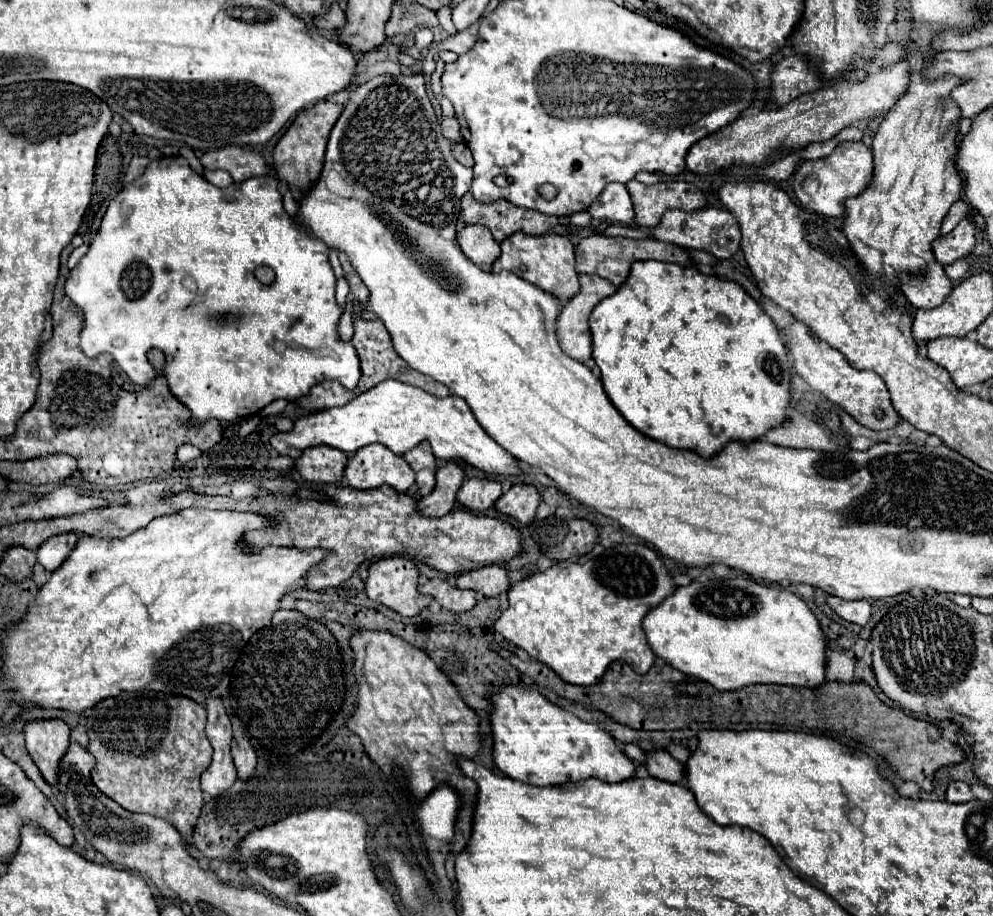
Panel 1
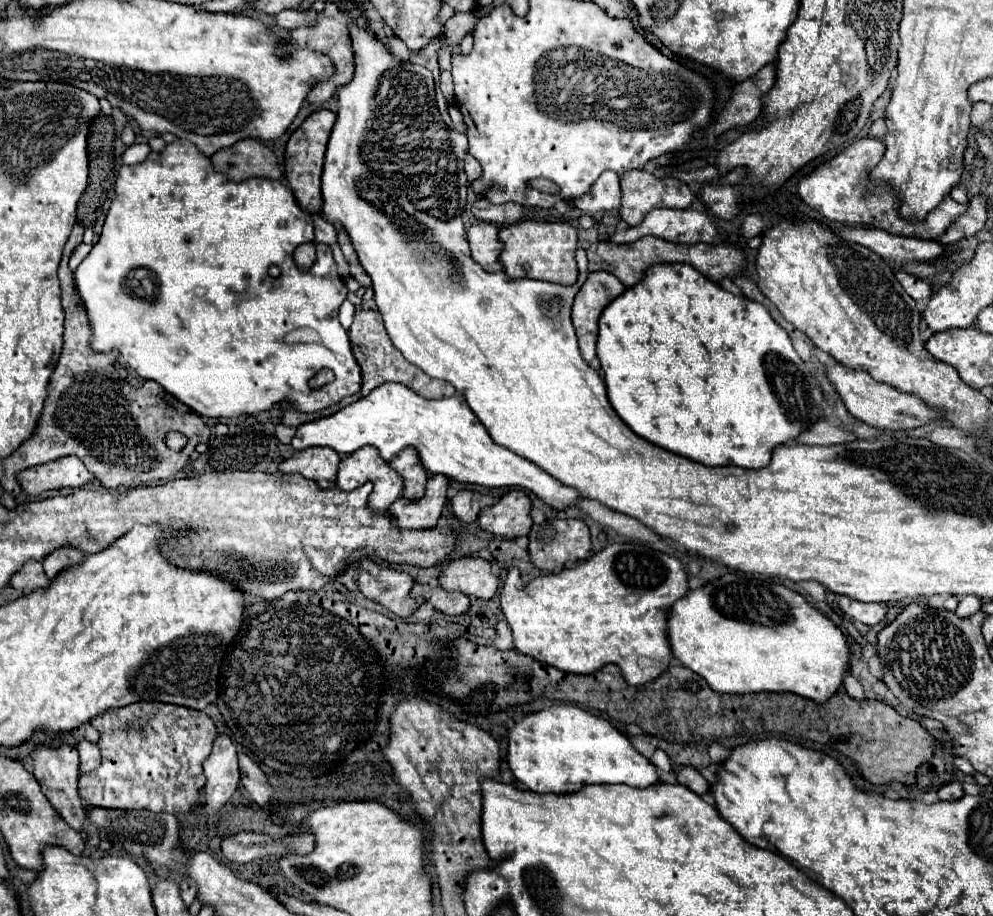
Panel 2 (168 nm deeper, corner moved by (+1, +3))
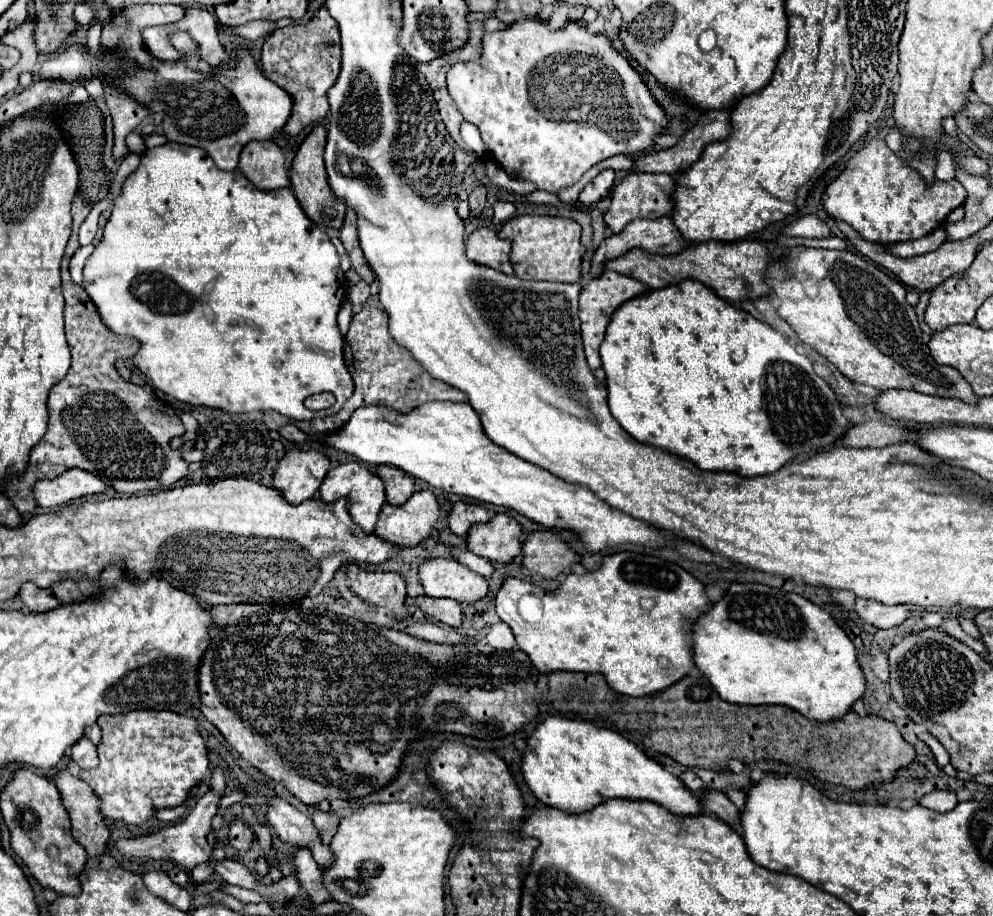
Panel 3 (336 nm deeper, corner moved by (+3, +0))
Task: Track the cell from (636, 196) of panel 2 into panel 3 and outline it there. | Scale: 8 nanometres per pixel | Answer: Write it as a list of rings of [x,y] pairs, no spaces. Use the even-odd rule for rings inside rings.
[[[630,173],[614,187],[612,203],[604,213],[604,223],[612,229],[612,233],[620,233],[634,219],[668,217],[672,213],[672,183],[672,175],[666,173]]]

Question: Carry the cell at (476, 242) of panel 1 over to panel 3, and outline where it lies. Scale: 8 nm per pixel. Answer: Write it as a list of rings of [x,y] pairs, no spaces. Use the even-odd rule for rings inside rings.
[[[480,227],[472,231],[466,239],[466,255],[480,265],[492,267],[506,275],[514,275],[510,263],[510,243],[508,239],[500,239],[494,229]]]

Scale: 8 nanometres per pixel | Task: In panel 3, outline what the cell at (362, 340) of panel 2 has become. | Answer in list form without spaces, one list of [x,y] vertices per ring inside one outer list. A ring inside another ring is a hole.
[[[366,305],[362,307],[358,315],[352,317],[350,331],[344,337],[344,359],[354,379],[354,393],[336,415],[324,417],[324,419],[312,419],[312,421],[288,421],[276,411],[264,411],[264,423],[270,429],[292,423],[300,431],[304,431],[310,441],[322,443],[326,435],[340,431],[348,423],[352,413],[364,405],[386,405],[390,409],[396,409],[398,413],[408,413],[414,407],[428,401],[466,401],[468,399],[462,391],[428,375],[428,371],[420,363],[416,363],[416,359],[410,355],[410,351],[406,347],[400,347],[392,339],[388,331],[388,315],[376,307]]]

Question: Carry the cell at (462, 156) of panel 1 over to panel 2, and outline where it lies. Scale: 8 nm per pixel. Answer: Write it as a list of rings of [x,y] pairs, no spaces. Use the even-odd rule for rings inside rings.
[[[468,154],[466,160],[464,160],[464,170],[466,170],[466,174],[468,174],[468,180],[476,180],[476,178],[480,176],[480,172],[482,172],[478,160],[474,160],[474,156],[470,156],[470,154]]]

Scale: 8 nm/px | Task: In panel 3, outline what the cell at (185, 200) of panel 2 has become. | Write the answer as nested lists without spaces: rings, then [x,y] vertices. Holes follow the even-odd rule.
[[[166,143],[166,145],[162,145],[162,147],[154,147],[154,149],[146,149],[144,153],[142,153],[142,161],[140,161],[140,167],[124,181],[124,185],[122,185],[122,193],[116,197],[116,201],[114,201],[114,207],[112,207],[112,215],[110,215],[110,219],[108,219],[108,223],[106,223],[106,229],[104,229],[104,237],[102,237],[102,241],[100,241],[100,245],[94,249],[94,253],[88,257],[88,261],[86,261],[86,267],[84,267],[84,289],[86,289],[86,293],[92,297],[92,301],[94,301],[94,305],[98,307],[98,311],[100,311],[100,315],[102,315],[102,321],[116,333],[116,335],[130,335],[130,337],[136,337],[138,341],[140,341],[140,351],[134,355],[134,363],[136,363],[136,367],[154,383],[154,387],[156,389],[160,389],[160,391],[164,391],[166,395],[172,395],[172,397],[176,397],[178,401],[182,401],[182,403],[190,403],[190,405],[206,405],[206,407],[212,407],[212,409],[222,409],[222,411],[230,411],[230,413],[250,413],[250,411],[268,411],[268,409],[274,409],[274,411],[278,411],[278,413],[282,413],[282,415],[286,415],[286,417],[290,417],[290,419],[314,419],[314,417],[328,417],[328,415],[334,415],[336,411],[340,411],[342,409],[342,405],[344,405],[344,401],[352,395],[352,391],[354,391],[354,383],[352,383],[352,377],[348,375],[348,369],[344,367],[344,361],[342,361],[342,349],[344,349],[344,337],[340,335],[340,331],[338,331],[338,323],[336,323],[336,315],[338,315],[338,309],[340,309],[340,305],[342,305],[342,301],[344,301],[344,297],[346,297],[346,277],[344,275],[340,275],[340,257],[338,257],[338,253],[336,253],[336,247],[330,243],[330,239],[328,239],[328,235],[316,225],[316,223],[312,223],[308,217],[306,217],[306,213],[302,211],[302,207],[300,207],[300,203],[298,203],[298,199],[294,197],[294,193],[290,191],[290,189],[276,189],[276,191],[260,191],[260,189],[256,189],[238,169],[236,171],[220,171],[216,165],[214,165],[214,161],[206,155],[206,151],[204,149],[200,149],[200,147],[188,147],[188,145],[178,145],[178,143]],[[256,299],[262,299],[264,303],[276,303],[276,311],[256,311]],[[210,331],[216,331],[216,343],[212,343],[212,351],[216,351],[216,359],[212,359],[212,375],[208,375],[208,395],[228,395],[228,397],[208,397],[206,393],[202,393],[202,389],[192,389],[192,383],[194,383],[194,369],[192,369],[192,365],[196,363],[196,345],[198,345],[198,337],[202,337],[202,341],[204,339],[208,339],[210,337]],[[322,391],[330,391],[330,393],[334,393],[334,397],[336,397],[336,403],[330,407],[330,409],[326,409],[326,411],[310,411],[310,409],[306,409],[304,407],[304,399],[306,397],[310,397],[310,395],[314,395],[314,393],[322,393]]]

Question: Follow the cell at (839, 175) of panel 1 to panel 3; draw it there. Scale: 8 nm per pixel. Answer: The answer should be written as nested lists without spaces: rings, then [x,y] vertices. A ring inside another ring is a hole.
[[[872,139],[864,149],[860,149],[848,161],[848,165],[840,173],[840,177],[828,185],[828,189],[822,197],[822,205],[830,215],[852,225],[866,241],[874,241],[874,243],[882,243],[882,245],[912,241],[912,239],[920,239],[920,237],[928,235],[930,231],[940,227],[944,223],[944,219],[948,217],[948,213],[954,211],[956,207],[960,207],[964,201],[966,201],[966,189],[956,179],[936,181],[936,183],[932,183],[932,187],[928,187],[928,183],[924,183],[920,179],[920,175],[916,175],[916,171],[912,171],[912,167],[904,167],[904,161],[894,151],[888,149],[884,139]]]

